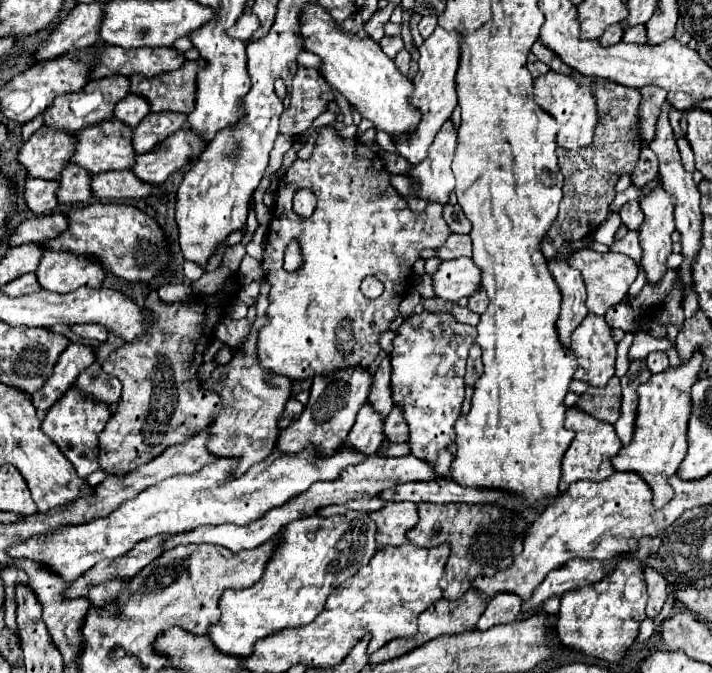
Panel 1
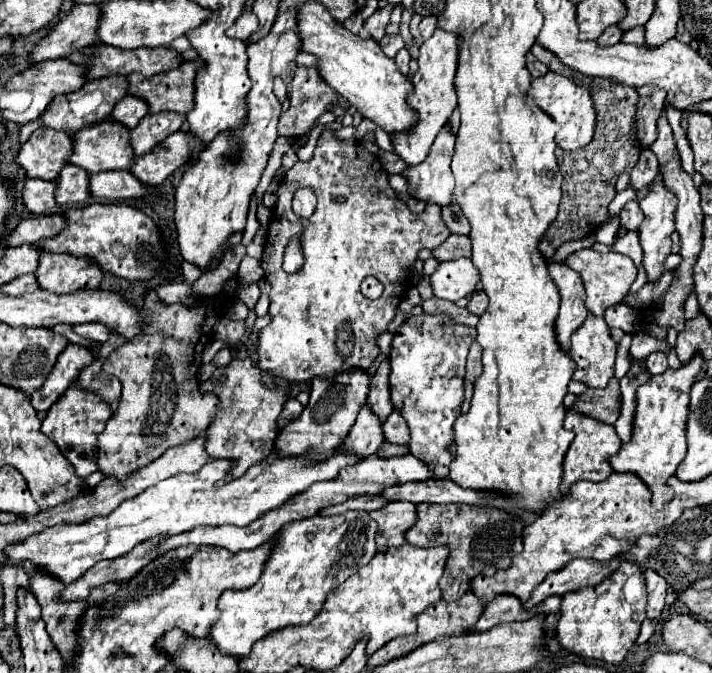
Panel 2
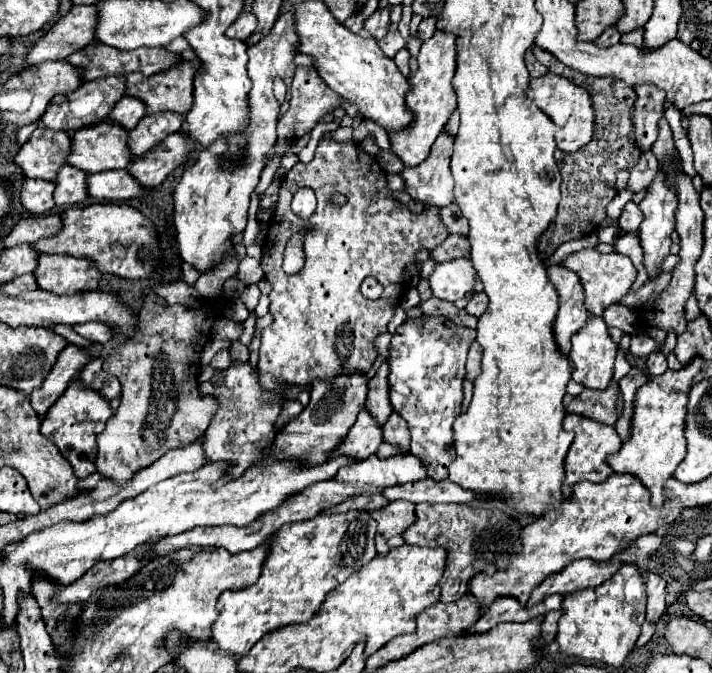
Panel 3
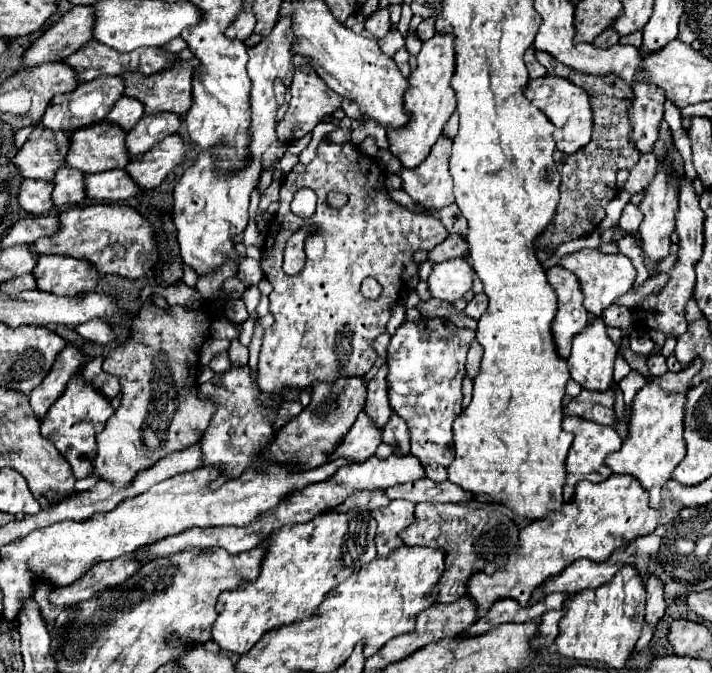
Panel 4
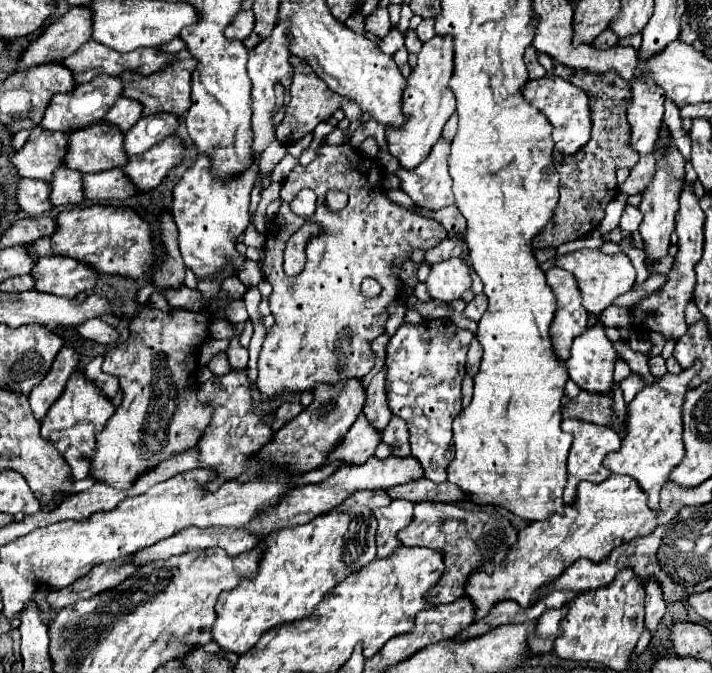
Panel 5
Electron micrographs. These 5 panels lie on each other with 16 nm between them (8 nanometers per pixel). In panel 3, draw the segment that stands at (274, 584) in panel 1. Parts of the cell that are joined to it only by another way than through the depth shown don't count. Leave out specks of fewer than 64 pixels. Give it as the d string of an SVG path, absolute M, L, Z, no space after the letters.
M366 510L352 514L318 514L308 522L282 526L268 540L268 560L256 584L220 594L218 620L212 626L212 640L220 650L244 656L268 632L286 624L310 620L326 594L358 572L376 556L376 520Z

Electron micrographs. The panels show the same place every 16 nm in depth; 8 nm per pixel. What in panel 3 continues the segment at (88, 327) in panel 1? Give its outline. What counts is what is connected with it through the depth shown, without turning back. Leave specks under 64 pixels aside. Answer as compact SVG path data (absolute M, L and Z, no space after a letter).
M92 320L92 322L86 322L86 324L78 324L74 330L80 336L84 336L84 338L88 338L92 342L100 342L100 344L106 344L114 336L112 328L108 328L106 324L98 322L98 320Z

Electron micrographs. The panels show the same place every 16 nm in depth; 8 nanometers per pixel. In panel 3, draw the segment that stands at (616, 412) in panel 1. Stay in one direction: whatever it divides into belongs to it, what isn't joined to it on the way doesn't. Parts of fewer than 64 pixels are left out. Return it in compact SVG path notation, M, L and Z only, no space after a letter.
M612 380L612 384L606 388L606 390L582 390L582 394L576 396L576 398L565 407L566 414L574 413L580 416L586 416L586 418L592 418L600 424L614 424L616 422L616 396L618 396L618 382Z

